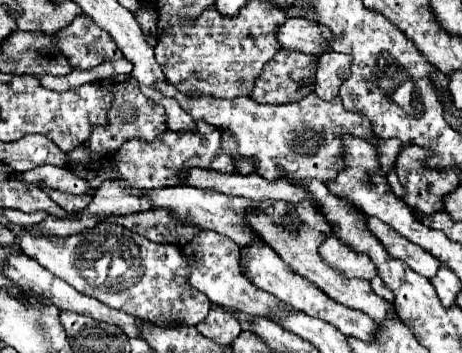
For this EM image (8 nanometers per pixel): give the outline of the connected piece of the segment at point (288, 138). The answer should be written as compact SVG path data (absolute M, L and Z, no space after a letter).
M161 81L157 85L165 97L173 97L193 119L207 119L207 123L231 133L237 139L237 151L241 157L251 159L255 163L255 171L267 181L275 179L319 179L323 183L337 177L343 169L345 147L341 145L343 135L361 137L371 141L377 149L379 157L379 173L389 175L397 153L401 153L401 141L385 141L375 137L371 123L367 117L349 113L341 105L341 99L323 101L315 93L307 95L301 101L287 105L261 105L251 97L237 99L217 99L217 97L191 97L181 93L169 81Z

